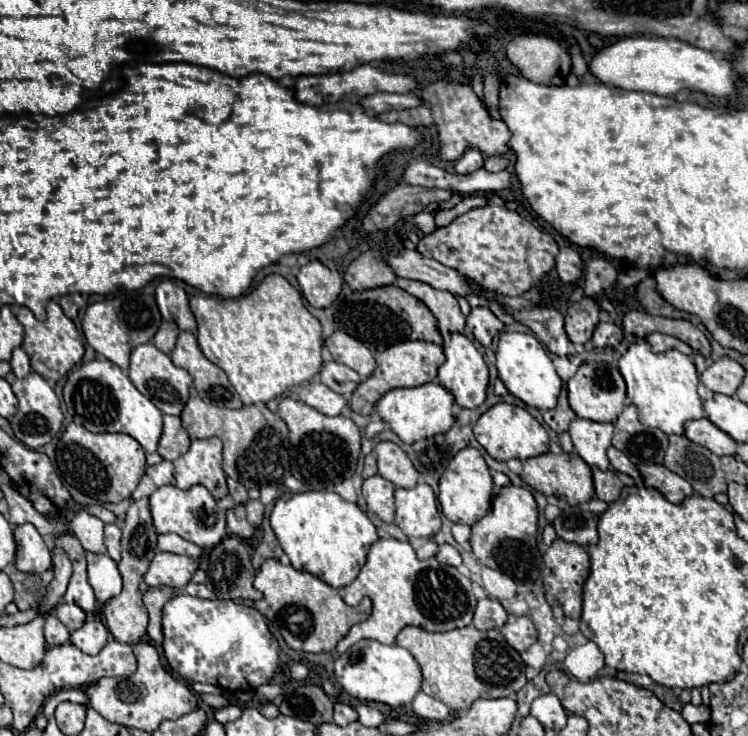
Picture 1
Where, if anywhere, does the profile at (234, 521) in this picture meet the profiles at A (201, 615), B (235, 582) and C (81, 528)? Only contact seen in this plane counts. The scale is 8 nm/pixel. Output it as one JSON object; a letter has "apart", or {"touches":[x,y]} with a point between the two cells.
{"A":"apart","B":{"touches":[236,536]},"C":"apart"}

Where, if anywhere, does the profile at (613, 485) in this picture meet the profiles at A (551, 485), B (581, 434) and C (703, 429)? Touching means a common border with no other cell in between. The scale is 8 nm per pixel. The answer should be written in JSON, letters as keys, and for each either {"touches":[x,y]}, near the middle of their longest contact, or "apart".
{"A":{"touches":[592,481]},"B":{"touches":[599,468]},"C":"apart"}

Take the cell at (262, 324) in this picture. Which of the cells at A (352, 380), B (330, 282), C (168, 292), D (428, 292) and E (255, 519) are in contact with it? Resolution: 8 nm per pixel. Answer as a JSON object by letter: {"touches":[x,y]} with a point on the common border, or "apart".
{"A":{"touches":[321,366]},"B":{"touches":[301,294]},"C":{"touches":[193,314]},"D":"apart","E":"apart"}

